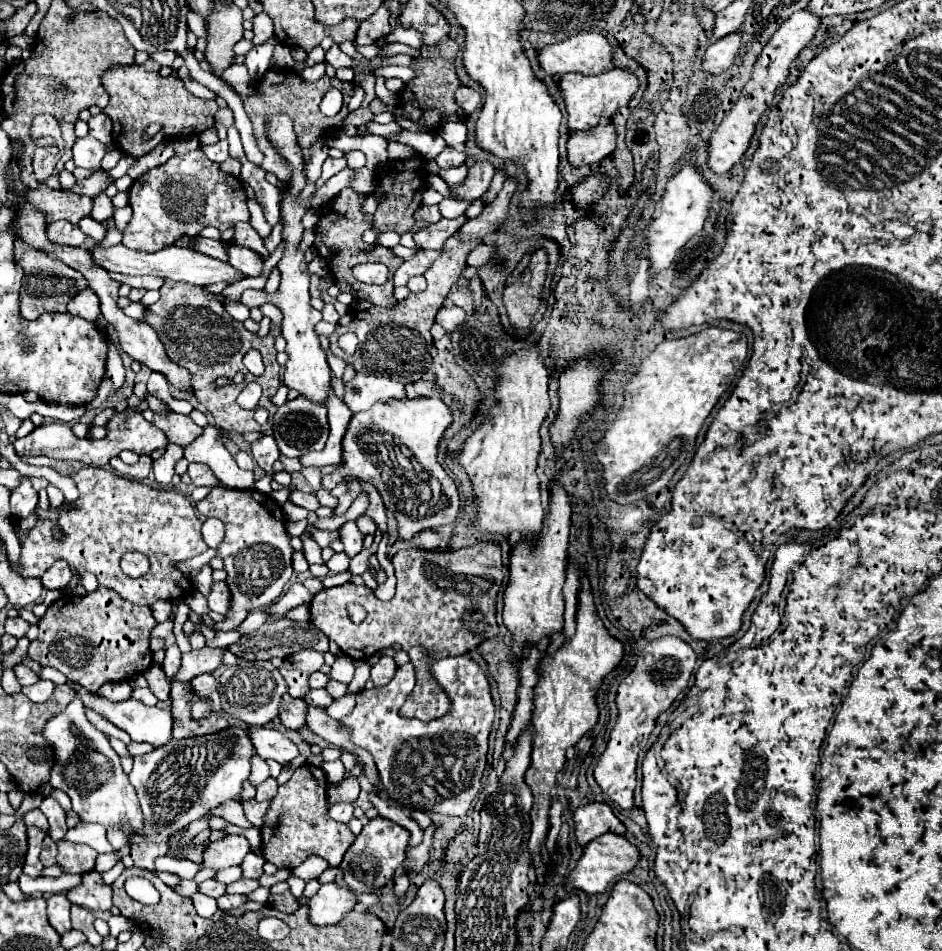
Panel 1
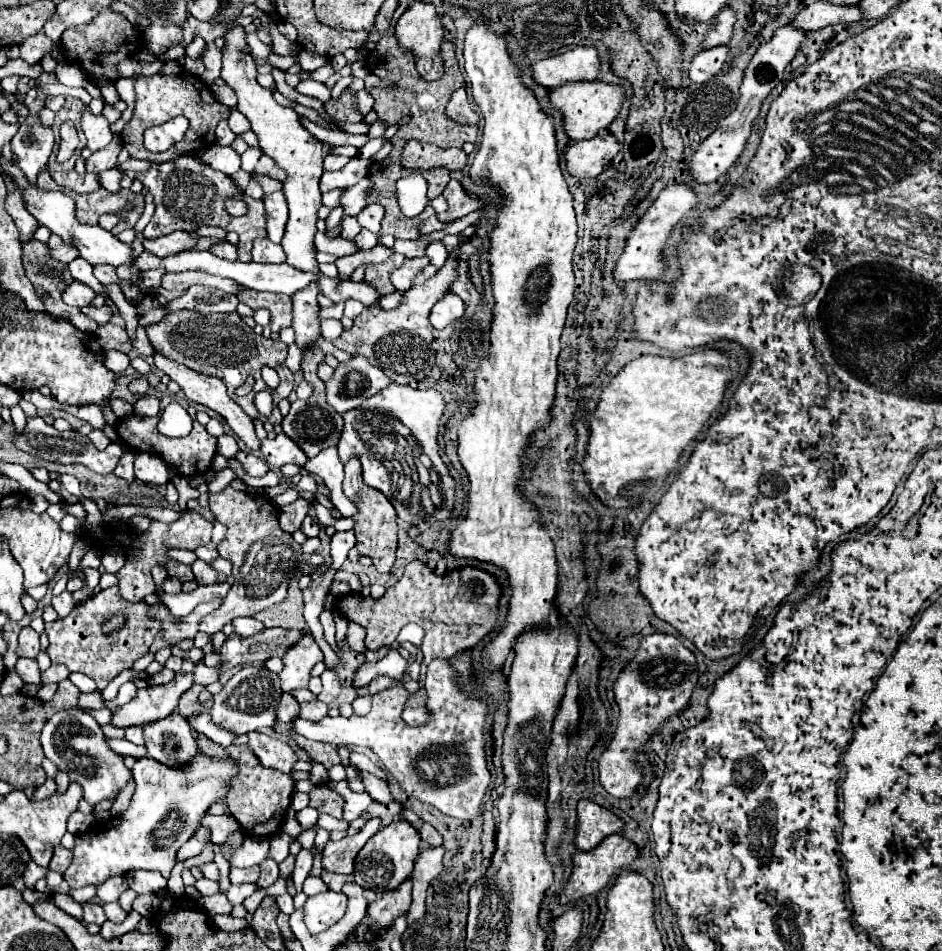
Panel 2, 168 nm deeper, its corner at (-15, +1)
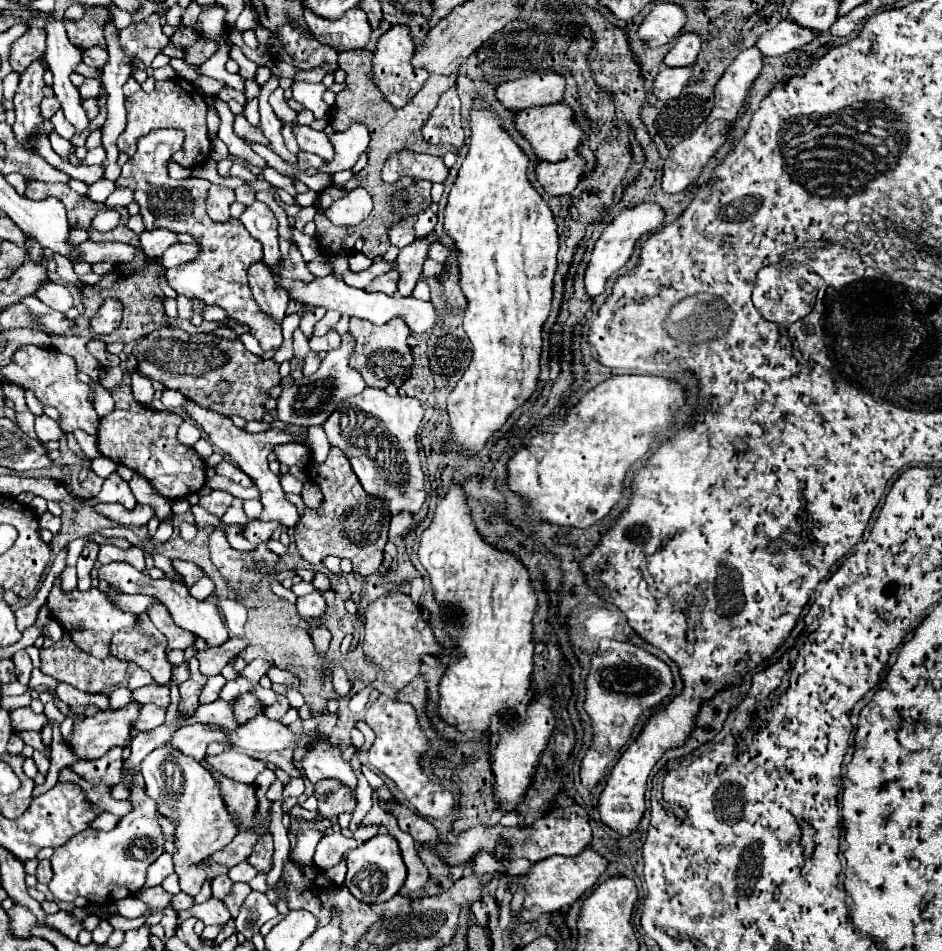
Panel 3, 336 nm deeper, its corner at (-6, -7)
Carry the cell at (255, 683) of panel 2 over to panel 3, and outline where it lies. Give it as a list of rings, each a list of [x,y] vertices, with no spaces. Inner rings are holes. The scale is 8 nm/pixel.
[[[194,723],[194,725],[184,725],[182,729],[178,729],[176,735],[170,739],[170,745],[180,749],[182,753],[194,757],[196,761],[200,761],[206,755],[206,747],[214,741],[226,745],[224,727],[212,729],[210,723]]]

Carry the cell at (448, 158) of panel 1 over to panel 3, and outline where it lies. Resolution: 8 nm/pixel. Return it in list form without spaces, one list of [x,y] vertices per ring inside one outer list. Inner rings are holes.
[[[392,153],[382,169],[382,181],[394,183],[400,177],[410,175],[414,179],[426,179],[432,183],[444,183],[448,177],[448,167],[440,157],[422,155],[422,153]]]

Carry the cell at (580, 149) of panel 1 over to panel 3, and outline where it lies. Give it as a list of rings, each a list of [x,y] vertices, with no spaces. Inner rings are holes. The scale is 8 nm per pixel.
[[[578,155],[558,163],[540,161],[536,167],[536,175],[550,195],[566,195],[576,189],[580,177],[584,175],[584,169],[586,169],[586,159]]]

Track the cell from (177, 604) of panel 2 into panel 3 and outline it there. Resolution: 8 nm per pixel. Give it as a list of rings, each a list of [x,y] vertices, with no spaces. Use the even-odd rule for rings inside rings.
[[[108,587],[108,595],[114,599],[114,603],[122,609],[122,611],[130,611],[130,613],[148,613],[150,605],[154,605],[154,597],[146,597],[146,595],[116,595],[112,587]]]

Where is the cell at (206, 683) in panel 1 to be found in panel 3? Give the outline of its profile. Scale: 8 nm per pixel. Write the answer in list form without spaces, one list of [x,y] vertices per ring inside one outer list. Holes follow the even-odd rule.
[[[142,705],[138,721],[134,721],[134,729],[150,731],[150,729],[158,727],[160,723],[164,723],[164,717],[166,717],[166,709],[156,707],[156,705]]]

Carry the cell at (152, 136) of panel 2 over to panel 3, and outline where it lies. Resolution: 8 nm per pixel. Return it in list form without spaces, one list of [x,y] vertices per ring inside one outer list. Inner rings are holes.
[[[158,129],[146,137],[140,137],[138,151],[122,165],[116,185],[130,187],[134,191],[134,199],[140,205],[140,215],[144,217],[144,227],[148,231],[164,227],[174,233],[190,233],[198,239],[202,253],[196,263],[186,263],[166,271],[170,287],[180,295],[202,299],[208,305],[220,305],[228,311],[228,317],[250,325],[250,333],[260,341],[262,349],[276,349],[282,345],[282,325],[278,321],[270,321],[270,317],[258,309],[258,303],[254,301],[246,281],[248,267],[262,259],[262,245],[250,237],[242,221],[216,223],[208,217],[208,181],[176,181],[168,175],[168,161],[172,153],[182,147],[182,141],[184,133],[178,129]]]

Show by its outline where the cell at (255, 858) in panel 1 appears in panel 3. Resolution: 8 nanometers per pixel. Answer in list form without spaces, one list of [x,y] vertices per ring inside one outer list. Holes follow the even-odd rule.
[[[228,875],[226,877],[216,877],[212,881],[212,897],[214,899],[224,899],[232,891],[232,885],[234,885],[234,881]]]

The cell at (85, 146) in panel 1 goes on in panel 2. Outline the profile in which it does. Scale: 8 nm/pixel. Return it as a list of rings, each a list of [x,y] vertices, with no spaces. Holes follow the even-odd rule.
[[[83,105],[81,109],[81,129],[87,137],[87,147],[91,151],[99,151],[107,147],[109,141],[113,139],[109,131],[109,121],[103,115],[93,115],[89,111],[89,105]]]

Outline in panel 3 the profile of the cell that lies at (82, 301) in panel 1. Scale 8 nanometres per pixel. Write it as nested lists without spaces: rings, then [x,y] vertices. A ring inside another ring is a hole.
[[[46,283],[42,285],[38,291],[36,291],[36,297],[46,303],[48,307],[60,311],[60,313],[66,313],[72,305],[74,305],[74,299],[68,291],[68,287],[64,285],[56,285],[56,283]]]

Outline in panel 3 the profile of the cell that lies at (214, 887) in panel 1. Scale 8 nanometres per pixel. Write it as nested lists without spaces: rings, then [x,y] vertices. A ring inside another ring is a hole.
[[[178,893],[178,895],[174,895],[172,905],[174,905],[176,911],[180,911],[180,909],[192,909],[194,907],[194,897],[190,897],[188,893]]]

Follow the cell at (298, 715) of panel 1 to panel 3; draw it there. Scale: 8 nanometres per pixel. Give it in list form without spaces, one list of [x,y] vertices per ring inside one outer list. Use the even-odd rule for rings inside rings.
[[[242,693],[234,703],[234,715],[240,723],[246,723],[258,715],[264,715],[264,705],[258,703],[258,697],[254,697],[254,693]]]

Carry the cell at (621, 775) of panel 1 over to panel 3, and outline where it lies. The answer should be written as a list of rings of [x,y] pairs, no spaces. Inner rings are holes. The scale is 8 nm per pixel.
[[[612,639],[600,641],[600,649],[598,653],[594,653],[592,667],[586,677],[584,707],[592,717],[592,727],[594,727],[592,747],[588,749],[580,769],[580,779],[586,789],[592,791],[606,777],[616,755],[628,743],[640,715],[660,705],[672,693],[672,687],[674,687],[672,671],[660,657],[632,643],[622,643]]]

